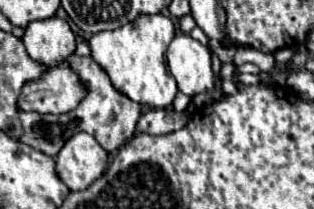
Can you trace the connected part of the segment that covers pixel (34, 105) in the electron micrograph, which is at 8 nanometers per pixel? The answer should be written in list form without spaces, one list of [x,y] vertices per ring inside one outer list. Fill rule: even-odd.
[[[59,17],[33,21],[25,29],[23,43],[25,43],[27,55],[35,63],[45,65],[47,69],[41,75],[41,79],[33,79],[33,81],[25,83],[25,87],[21,89],[21,95],[17,99],[19,109],[27,111],[27,113],[37,111],[37,113],[53,113],[53,115],[63,115],[63,113],[73,111],[81,103],[81,99],[85,99],[87,87],[85,87],[85,83],[81,83],[81,77],[67,63],[67,57],[75,53],[75,35],[73,35],[69,23]]]

